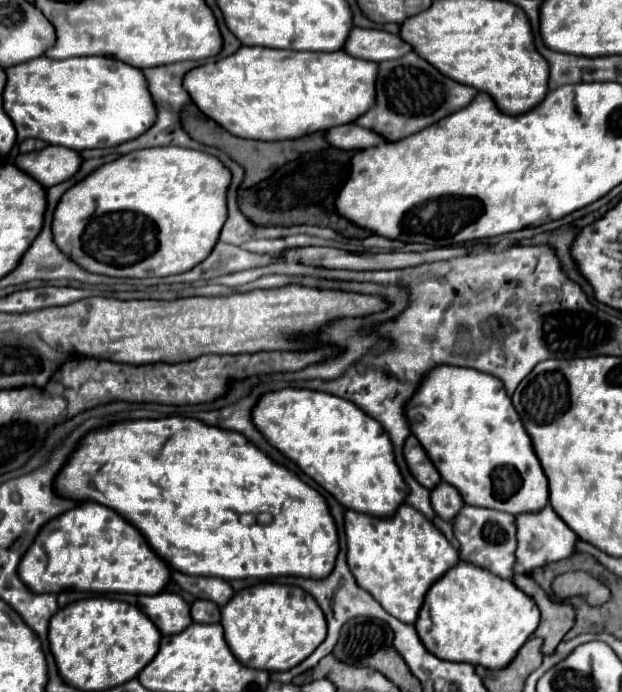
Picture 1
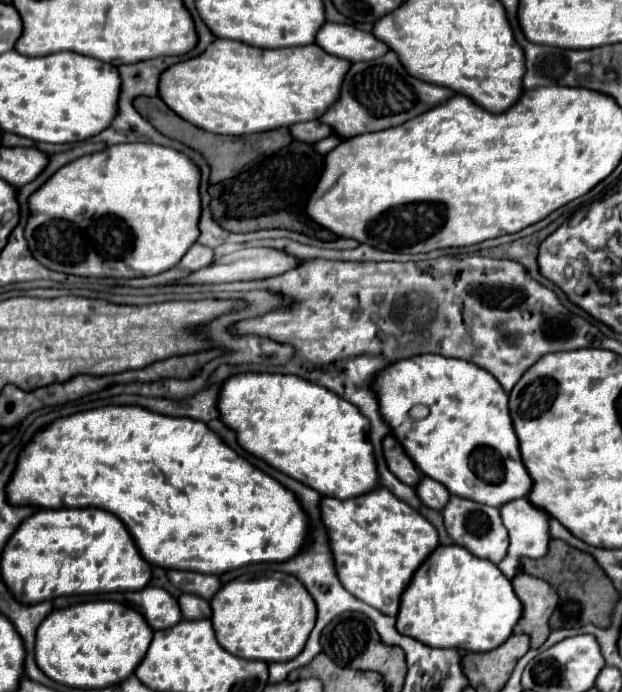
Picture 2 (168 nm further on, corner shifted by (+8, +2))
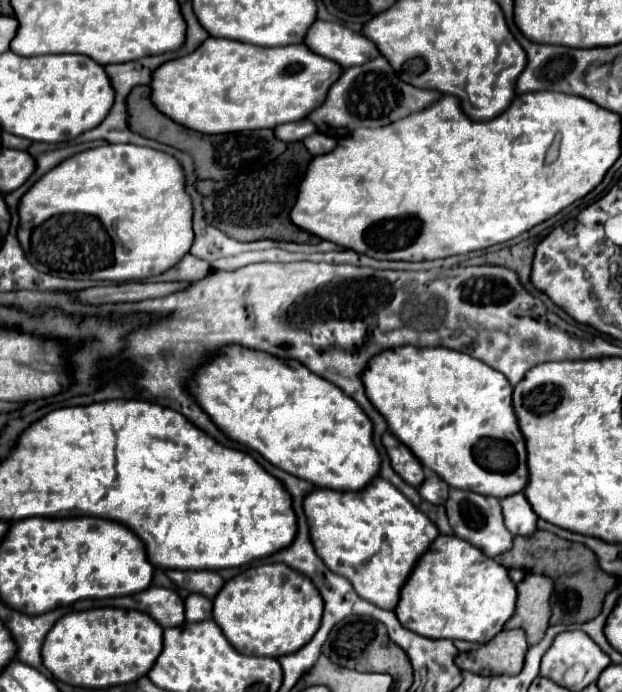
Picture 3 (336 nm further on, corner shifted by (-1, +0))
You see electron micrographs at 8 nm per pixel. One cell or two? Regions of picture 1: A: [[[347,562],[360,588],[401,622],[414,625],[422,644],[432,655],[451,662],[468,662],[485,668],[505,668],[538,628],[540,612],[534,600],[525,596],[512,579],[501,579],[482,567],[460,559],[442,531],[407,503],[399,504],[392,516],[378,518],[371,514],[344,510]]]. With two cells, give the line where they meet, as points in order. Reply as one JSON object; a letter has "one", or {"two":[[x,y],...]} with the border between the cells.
{"A":{"two":[[461,559],[425,592],[413,624]]}}

